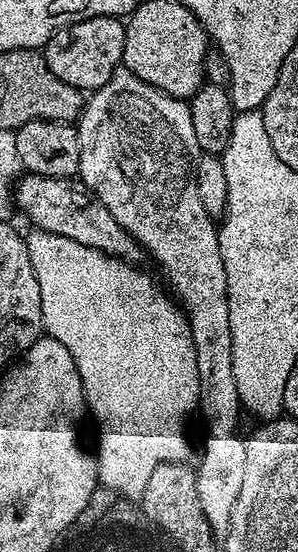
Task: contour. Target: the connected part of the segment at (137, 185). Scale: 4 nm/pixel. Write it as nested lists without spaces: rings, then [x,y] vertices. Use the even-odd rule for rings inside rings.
[[[122,66],[115,70],[115,74],[111,74],[107,86],[97,89],[86,99],[85,108],[81,111],[75,127],[79,134],[79,166],[81,167],[79,179],[81,183],[86,184],[93,191],[95,198],[99,198],[99,202],[103,202],[103,206],[107,206],[107,210],[111,210],[111,218],[115,218],[115,222],[119,222],[119,226],[123,230],[127,230],[127,234],[131,234],[148,255],[149,252],[153,255],[154,262],[165,271],[165,276],[169,279],[170,285],[168,284],[168,287],[170,289],[173,287],[177,291],[178,297],[176,296],[176,299],[179,301],[180,307],[187,313],[189,338],[195,346],[197,365],[199,366],[199,390],[201,395],[197,397],[197,408],[199,409],[199,416],[201,412],[202,422],[205,423],[205,437],[201,440],[201,458],[199,466],[195,468],[197,493],[199,494],[204,518],[211,526],[214,535],[223,536],[230,528],[231,511],[235,508],[240,487],[243,486],[243,461],[247,458],[247,446],[245,445],[246,437],[237,433],[237,418],[239,414],[242,415],[243,409],[241,399],[237,393],[235,370],[231,366],[231,322],[227,310],[227,270],[223,270],[223,254],[219,250],[219,238],[217,237],[218,225],[215,223],[214,217],[209,216],[207,210],[203,210],[203,202],[199,202],[199,190],[195,190],[193,169],[197,166],[199,149],[195,142],[195,130],[191,127],[191,110],[184,99],[168,96],[163,90],[135,78],[135,74],[131,74],[129,68]]]

